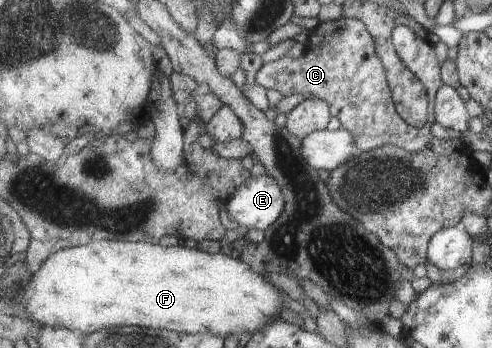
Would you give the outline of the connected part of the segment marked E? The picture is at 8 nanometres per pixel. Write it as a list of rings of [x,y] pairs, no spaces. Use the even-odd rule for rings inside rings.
[[[265,172],[240,185],[225,207],[239,225],[264,231],[283,216],[287,202],[282,186]]]

